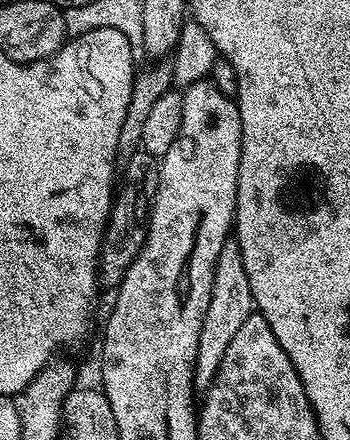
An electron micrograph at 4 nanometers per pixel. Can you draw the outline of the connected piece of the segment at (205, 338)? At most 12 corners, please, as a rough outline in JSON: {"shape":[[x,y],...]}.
{"shape":[[239,243],[217,254],[197,342],[195,387],[215,381],[237,329],[256,315]]}

